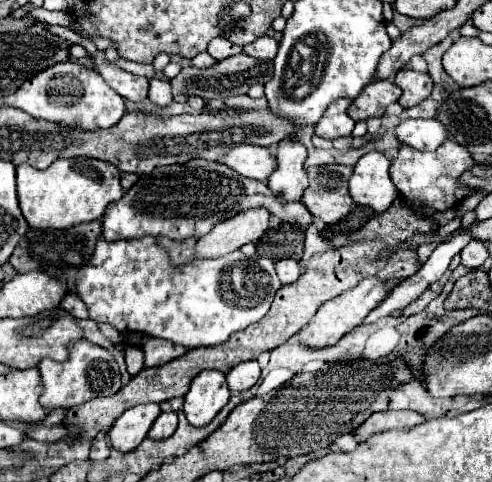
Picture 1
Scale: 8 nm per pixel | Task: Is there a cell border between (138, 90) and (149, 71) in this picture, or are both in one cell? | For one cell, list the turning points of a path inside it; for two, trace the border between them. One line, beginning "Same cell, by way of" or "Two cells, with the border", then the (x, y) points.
Two cells, with the border (104, 52), (105, 58), (110, 63), (113, 63), (120, 69), (126, 70), (127, 72), (133, 73), (134, 75), (140, 77), (148, 78), (149, 80)

